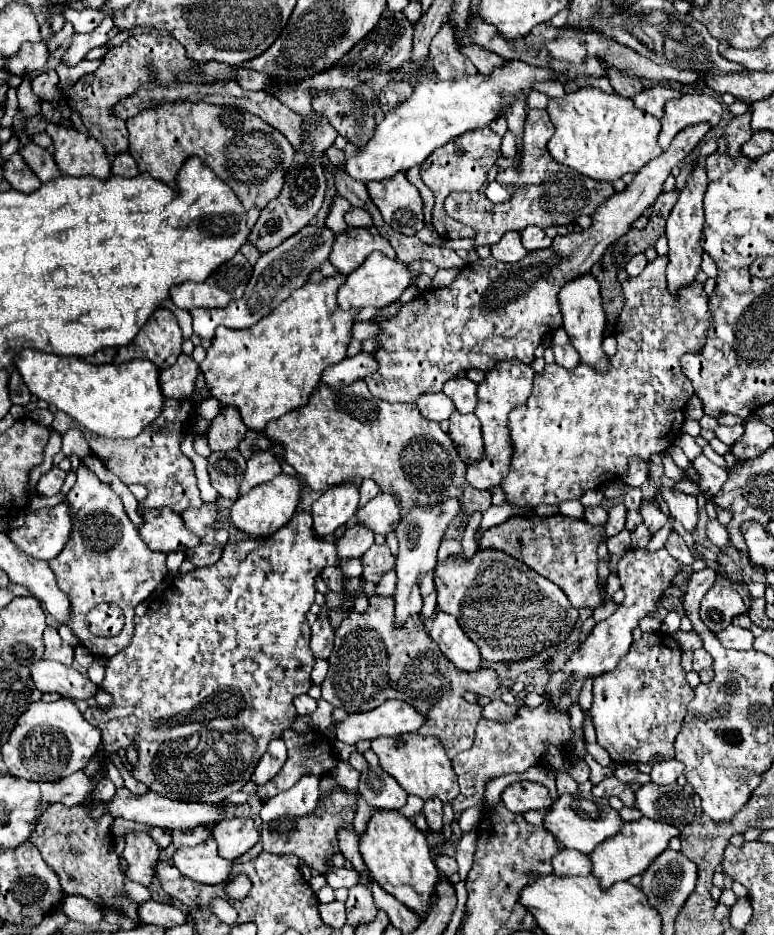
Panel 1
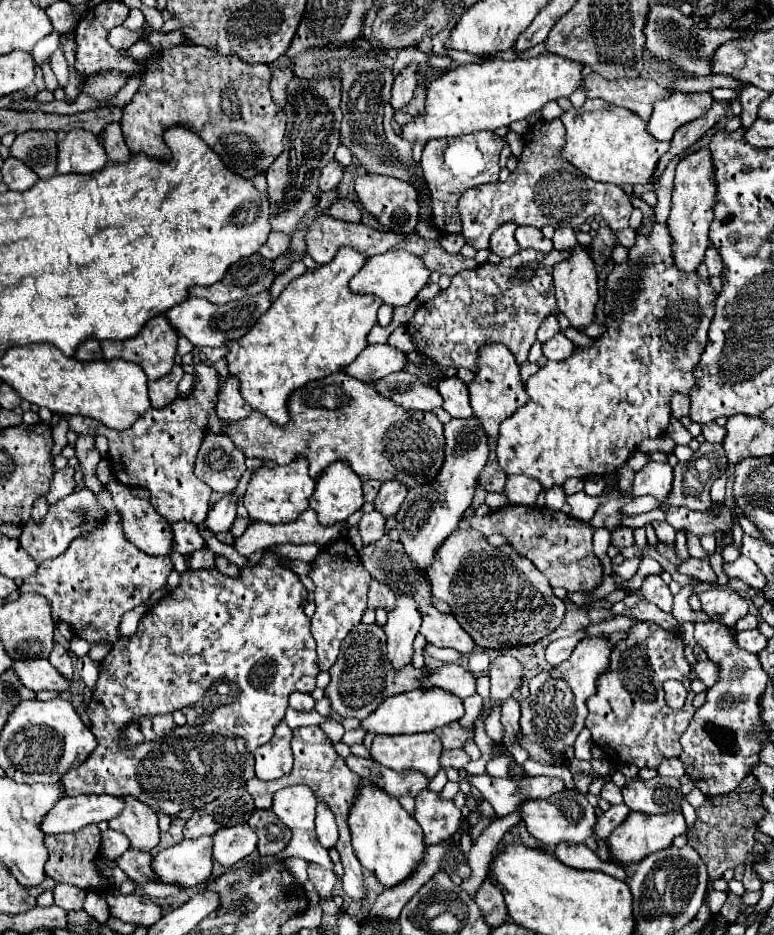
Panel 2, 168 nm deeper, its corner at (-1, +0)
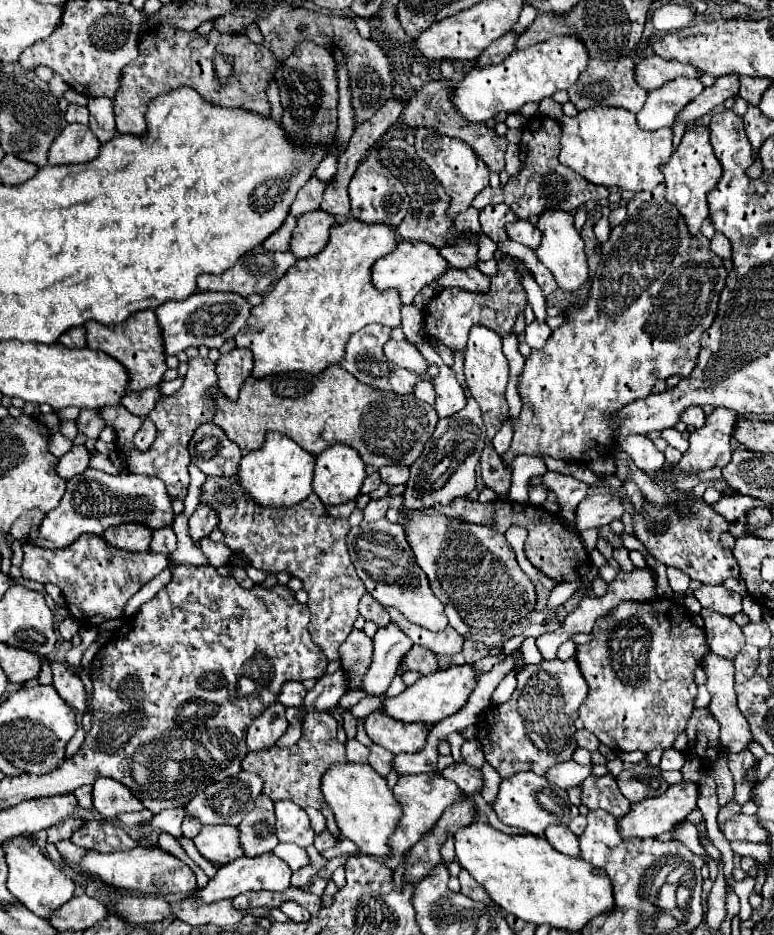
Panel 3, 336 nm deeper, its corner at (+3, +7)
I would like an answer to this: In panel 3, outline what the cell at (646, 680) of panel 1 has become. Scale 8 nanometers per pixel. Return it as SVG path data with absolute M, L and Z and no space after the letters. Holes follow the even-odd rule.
M656 598L652 602L622 602L618 608L614 608L614 612L606 614L602 620L596 620L596 626L592 630L592 636L594 640L590 644L578 644L576 646L576 660L580 664L580 670L582 670L582 676L586 678L590 690L588 690L588 696L584 700L584 704L580 706L578 714L580 714L580 720L584 722L584 728L590 730L602 744L606 744L608 748L616 748L616 750L622 750L622 752L632 752L632 750L640 750L644 754L648 754L650 750L666 750L666 748L672 748L674 746L674 740L676 736L686 728L686 720L690 718L690 712L694 708L694 698L690 696L688 692L688 686L694 682L692 678L692 670L696 666L700 666L702 662L702 656L708 652L708 644L706 644L706 636L704 636L704 630L700 628L694 628L694 624L690 624L690 614L684 612L684 608L680 608L678 604L674 604L672 598Z

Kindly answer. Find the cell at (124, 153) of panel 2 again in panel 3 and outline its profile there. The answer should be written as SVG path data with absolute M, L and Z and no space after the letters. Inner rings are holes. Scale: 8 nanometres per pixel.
M90 98L88 100L90 110L90 130L96 134L96 138L106 144L110 142L118 130L114 122L114 108L110 98Z

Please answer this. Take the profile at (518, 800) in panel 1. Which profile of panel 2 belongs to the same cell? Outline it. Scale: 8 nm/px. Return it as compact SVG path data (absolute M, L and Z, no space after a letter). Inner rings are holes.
M488 773L466 775L470 787L476 787L482 797L492 805L498 817L518 811L524 799L546 799L564 789L558 777L522 777L522 779L496 779Z

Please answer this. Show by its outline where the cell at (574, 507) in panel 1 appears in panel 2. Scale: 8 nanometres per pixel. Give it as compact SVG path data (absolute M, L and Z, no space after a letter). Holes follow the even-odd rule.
M550 487L550 491L546 491L546 507L548 509L560 509L564 505L566 493L562 487Z

